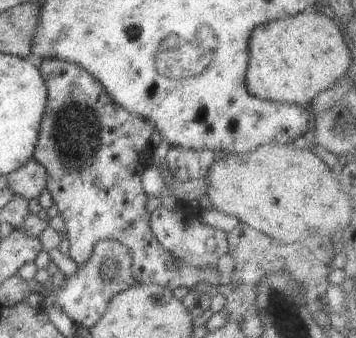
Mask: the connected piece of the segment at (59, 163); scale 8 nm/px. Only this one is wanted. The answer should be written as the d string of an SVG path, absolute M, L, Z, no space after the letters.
M43 58L41 61L41 66L38 69L43 76L43 81L45 82L48 94L47 103L45 106L45 111L42 117L41 129L39 130L38 140L34 149L34 154L32 155L45 169L48 173L48 178L46 181L46 187L51 193L57 209L59 209L59 214L63 218L65 224L65 231L67 232L66 238L68 239L68 256L75 261L77 264L82 264L86 262L92 254L93 246L96 246L97 242L103 242L105 240L113 240L115 242L121 242L129 248L130 254L132 255L132 272L133 277L140 284L155 284L162 288L167 288L170 290L176 287L187 287L191 290L193 285L197 283L207 283L207 285L220 285L219 272L217 269L211 266L192 266L185 265L185 263L178 261L178 259L168 250L162 246L162 243L157 241L155 234L152 232L150 225L150 214L145 211L145 203L147 201L147 194L142 188L142 173L145 168L149 167L148 160L153 154L154 147L151 145L150 137L151 134L156 130L156 127L148 119L145 119L138 115L133 115L130 111L127 111L124 107L115 103L113 99L107 95L107 92L103 89L103 86L89 73L82 69L73 62L66 62L59 58Z

